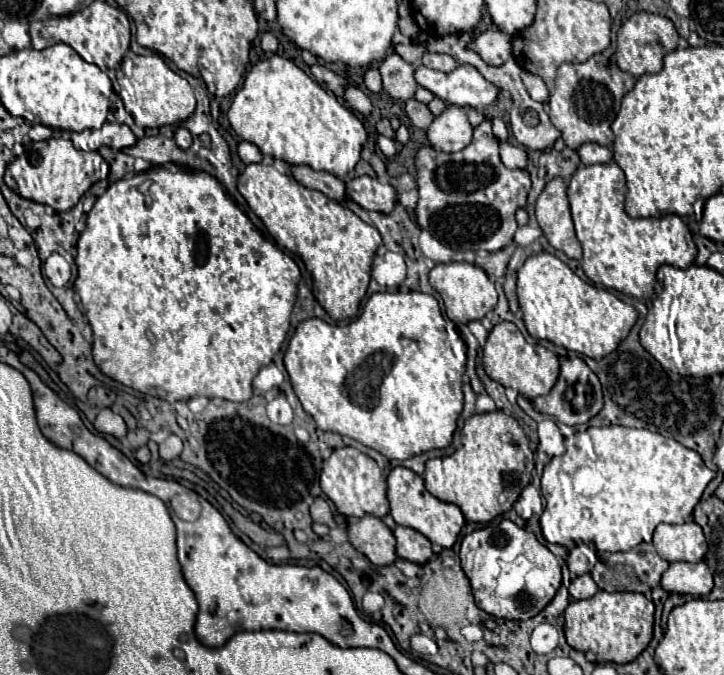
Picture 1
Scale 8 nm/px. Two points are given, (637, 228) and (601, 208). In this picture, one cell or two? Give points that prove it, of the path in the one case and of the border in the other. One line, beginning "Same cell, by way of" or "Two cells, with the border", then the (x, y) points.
Same cell, by way of (628, 221)

